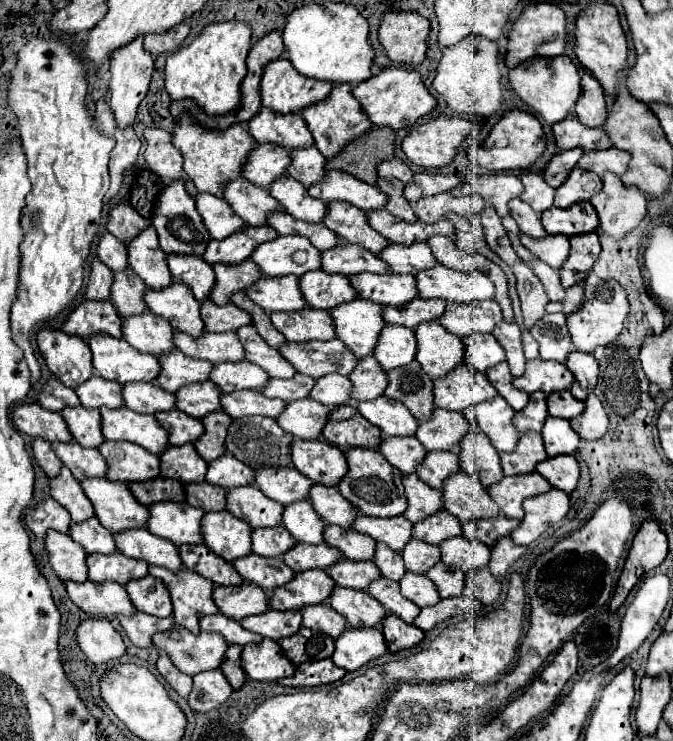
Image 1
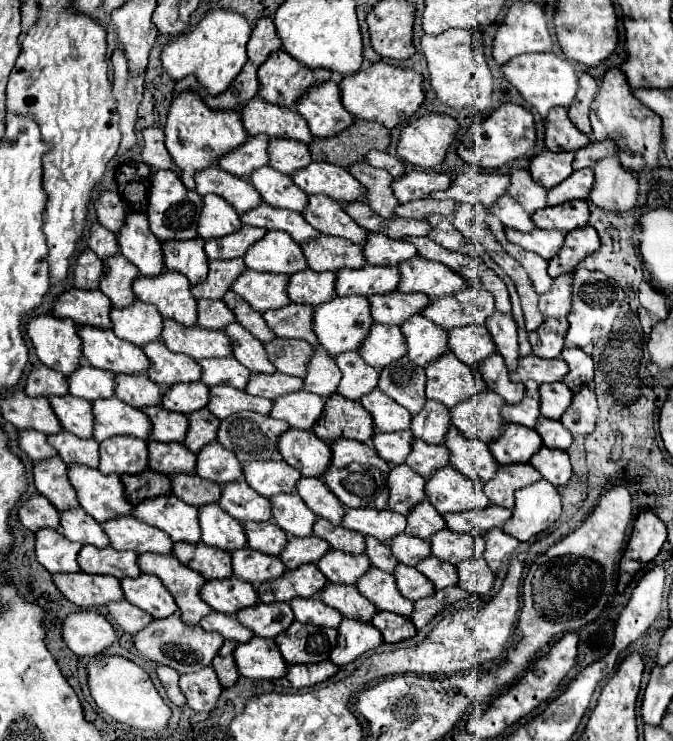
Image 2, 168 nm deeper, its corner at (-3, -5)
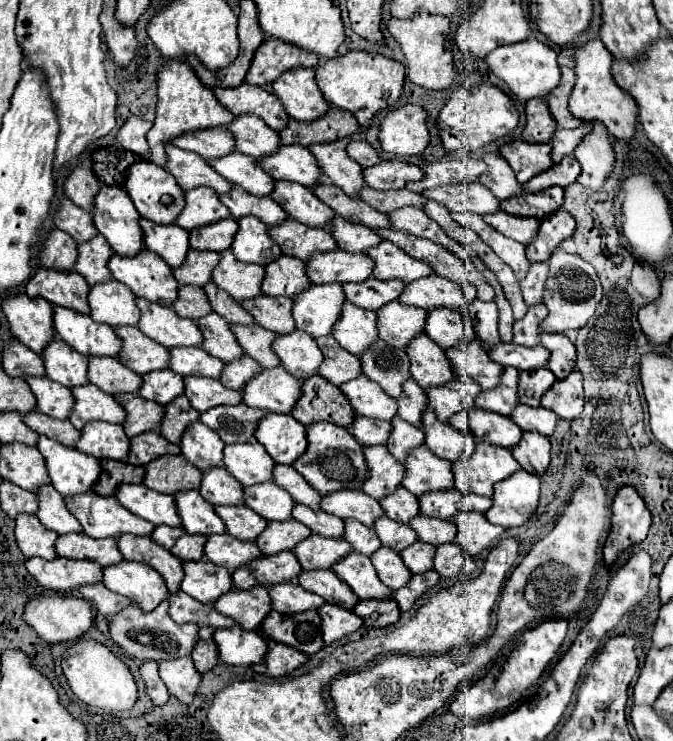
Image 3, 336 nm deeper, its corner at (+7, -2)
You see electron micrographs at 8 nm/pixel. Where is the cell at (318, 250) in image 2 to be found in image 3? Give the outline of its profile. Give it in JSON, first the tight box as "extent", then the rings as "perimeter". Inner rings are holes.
{"extent":[268,219,336,261],"perimeter":[[[286,219],[282,225],[270,227],[268,235],[280,245],[284,255],[308,261],[316,253],[336,251],[336,239],[324,229],[312,229],[298,221]]]}

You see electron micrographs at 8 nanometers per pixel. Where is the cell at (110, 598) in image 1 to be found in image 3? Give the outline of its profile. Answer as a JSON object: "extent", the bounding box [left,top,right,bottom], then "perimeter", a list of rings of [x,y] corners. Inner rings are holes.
{"extent":[26,557,102,593],"perimeter":[[[58,557],[56,561],[46,559],[26,559],[26,569],[32,577],[50,591],[68,593],[82,585],[96,585],[102,581],[102,567],[92,561],[68,561]]]}

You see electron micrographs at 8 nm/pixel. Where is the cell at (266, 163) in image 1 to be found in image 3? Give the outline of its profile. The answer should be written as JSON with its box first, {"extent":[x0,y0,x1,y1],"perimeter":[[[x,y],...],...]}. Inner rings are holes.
{"extent":[172,129,236,161],"perimeter":[[[204,129],[204,133],[186,133],[172,143],[180,149],[198,153],[206,161],[220,159],[236,151],[236,137],[228,129]]]}

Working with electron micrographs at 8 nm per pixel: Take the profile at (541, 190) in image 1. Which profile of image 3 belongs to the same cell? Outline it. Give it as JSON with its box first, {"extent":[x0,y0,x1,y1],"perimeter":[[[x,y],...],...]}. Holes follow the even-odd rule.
{"extent":[480,153,524,201],"perimeter":[[[486,153],[484,163],[488,165],[488,173],[484,173],[484,177],[480,177],[480,183],[486,185],[500,201],[518,197],[524,193],[522,185],[516,181],[510,165],[504,161],[502,155]]]}

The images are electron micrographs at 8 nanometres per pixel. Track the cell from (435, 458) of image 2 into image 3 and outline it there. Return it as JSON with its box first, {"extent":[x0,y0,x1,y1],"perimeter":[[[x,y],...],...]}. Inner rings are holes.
{"extent":[386,417,424,463],"perimeter":[[[394,417],[392,419],[392,433],[390,433],[390,439],[386,443],[388,451],[400,461],[404,463],[408,453],[416,447],[424,445],[424,433],[418,429],[418,427],[412,427],[408,425],[406,421],[402,421],[400,417]]]}

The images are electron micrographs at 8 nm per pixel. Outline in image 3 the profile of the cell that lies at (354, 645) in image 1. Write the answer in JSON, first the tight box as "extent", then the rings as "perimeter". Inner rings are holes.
{"extent":[318,603,362,645],"perimeter":[[[326,603],[318,609],[318,613],[322,617],[322,635],[326,645],[332,645],[334,641],[344,639],[346,635],[352,635],[362,627],[362,621],[356,613],[348,609],[340,609],[338,605]]]}

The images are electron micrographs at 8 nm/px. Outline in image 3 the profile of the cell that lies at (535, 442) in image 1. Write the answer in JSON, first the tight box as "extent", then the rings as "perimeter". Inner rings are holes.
{"extent":[468,409,522,449],"perimeter":[[[472,409],[472,413],[468,413],[468,423],[476,439],[498,447],[512,449],[522,439],[522,429],[510,417],[500,417],[486,409]]]}

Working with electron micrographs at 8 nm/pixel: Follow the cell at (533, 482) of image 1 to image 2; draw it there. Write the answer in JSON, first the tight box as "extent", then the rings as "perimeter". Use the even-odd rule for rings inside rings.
{"extent":[484,464,542,510],"perimeter":[[[516,464],[514,468],[502,468],[498,466],[498,472],[494,478],[484,482],[484,492],[490,498],[492,504],[512,510],[514,508],[514,492],[538,482],[542,476],[538,470],[534,470],[530,464]]]}

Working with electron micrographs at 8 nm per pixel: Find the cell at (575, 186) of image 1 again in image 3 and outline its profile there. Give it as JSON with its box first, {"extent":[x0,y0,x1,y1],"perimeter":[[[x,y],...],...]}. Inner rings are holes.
{"extent":[524,157,580,193],"perimeter":[[[564,157],[564,161],[560,161],[560,165],[554,165],[552,169],[548,169],[548,173],[540,173],[540,177],[532,177],[532,181],[524,183],[524,191],[526,193],[538,193],[544,191],[548,187],[568,187],[572,185],[580,175],[580,165],[574,157]]]}

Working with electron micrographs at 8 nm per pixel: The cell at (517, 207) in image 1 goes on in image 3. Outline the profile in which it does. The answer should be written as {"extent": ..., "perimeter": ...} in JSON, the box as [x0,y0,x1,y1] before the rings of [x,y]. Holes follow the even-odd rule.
{"extent":[422,183,502,215],"perimeter":[[[482,183],[448,185],[444,189],[432,189],[422,195],[444,203],[450,211],[470,211],[470,213],[478,213],[478,215],[492,215],[502,209],[500,201]]]}

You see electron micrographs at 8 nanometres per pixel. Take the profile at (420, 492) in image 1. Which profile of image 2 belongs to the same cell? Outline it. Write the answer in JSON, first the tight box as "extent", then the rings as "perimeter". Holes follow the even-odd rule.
{"extent":[388,464,426,514],"perimeter":[[[408,464],[392,466],[388,476],[388,492],[390,492],[388,508],[400,514],[408,514],[418,502],[426,498],[424,478],[418,476],[412,468],[408,468]]]}

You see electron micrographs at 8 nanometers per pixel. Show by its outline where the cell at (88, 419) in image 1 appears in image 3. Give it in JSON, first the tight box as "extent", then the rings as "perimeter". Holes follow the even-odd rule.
{"extent":[28,377,74,419],"perimeter":[[[28,377],[28,385],[32,393],[36,395],[38,409],[54,419],[68,419],[74,409],[74,395],[68,387],[56,385],[56,381],[50,381],[48,377]]]}

